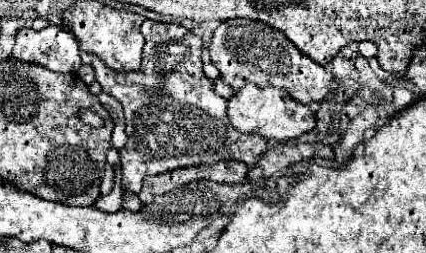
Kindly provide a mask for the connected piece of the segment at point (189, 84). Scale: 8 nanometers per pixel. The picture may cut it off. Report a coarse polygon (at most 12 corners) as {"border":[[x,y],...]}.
{"border":[[150,19],[148,67],[92,63],[124,109],[122,191],[268,141],[232,127],[202,39]]}

